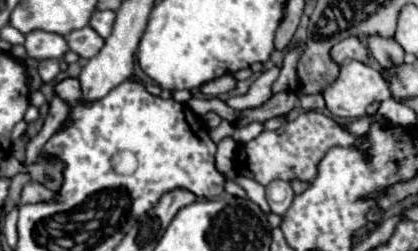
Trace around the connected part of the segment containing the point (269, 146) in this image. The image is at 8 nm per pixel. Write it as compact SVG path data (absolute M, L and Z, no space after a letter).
M304 112L296 120L286 122L282 128L278 128L274 132L266 130L258 138L244 144L236 156L236 172L240 166L242 176L248 176L248 178L260 182L262 186L270 184L272 180L290 182L290 180L298 178L298 180L310 182L316 176L318 160L322 160L322 156L332 146L354 144L354 140L356 140L356 136L350 136L350 132L346 132L342 128L342 124L334 122L332 118L318 114L318 112Z

